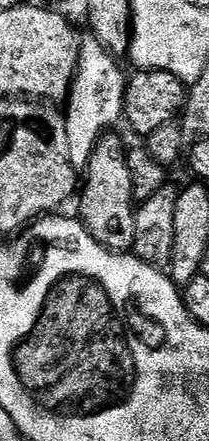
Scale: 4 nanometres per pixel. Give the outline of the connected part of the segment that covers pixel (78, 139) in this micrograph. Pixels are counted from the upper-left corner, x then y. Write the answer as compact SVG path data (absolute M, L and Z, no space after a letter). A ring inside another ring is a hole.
M93 35L83 40L83 52L79 56L78 71L68 93L65 106L67 130L69 131L70 162L76 174L86 174L89 159L96 143L104 133L112 130L124 118L124 96L127 93L128 78L123 73L120 60L104 48Z

